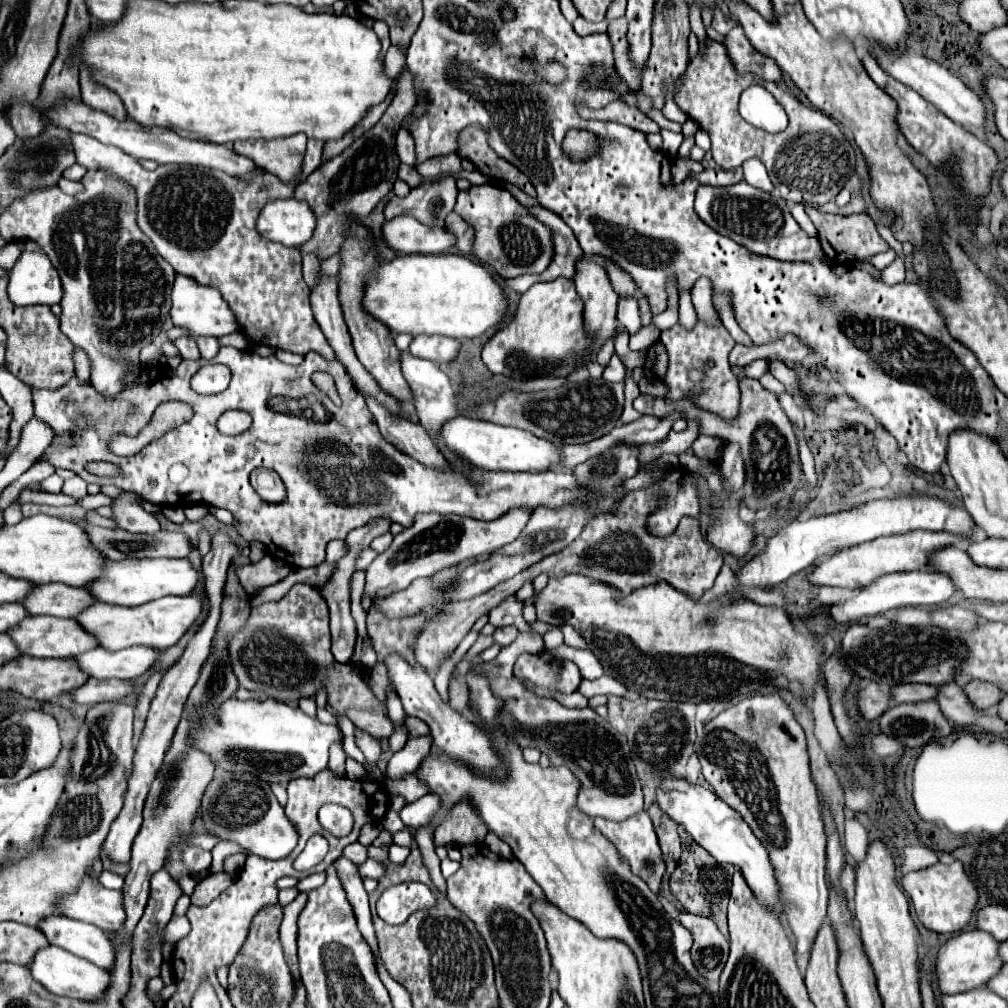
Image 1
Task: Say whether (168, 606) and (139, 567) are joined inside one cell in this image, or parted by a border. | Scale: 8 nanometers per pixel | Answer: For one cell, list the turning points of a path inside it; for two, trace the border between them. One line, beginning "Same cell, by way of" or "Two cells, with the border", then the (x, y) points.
Two cells, with the border (97, 601), (134, 607), (140, 606), (140, 604), (147, 604), (152, 602), (152, 600), (159, 600), (164, 596), (189, 596), (196, 593)

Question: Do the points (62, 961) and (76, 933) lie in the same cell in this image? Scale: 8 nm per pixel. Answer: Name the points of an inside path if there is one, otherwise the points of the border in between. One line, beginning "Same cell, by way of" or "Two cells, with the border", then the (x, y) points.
Two cells, with the border (49, 945), (63, 948), (109, 971)

